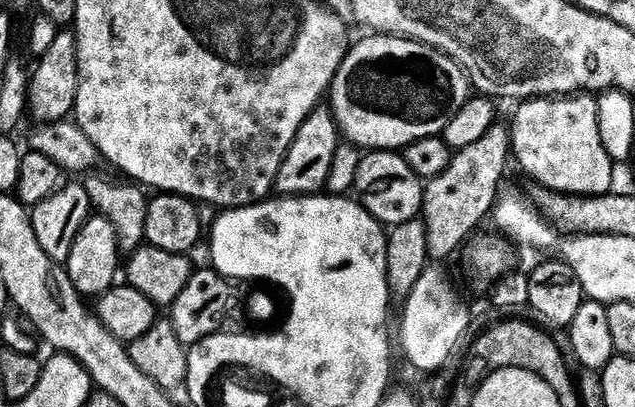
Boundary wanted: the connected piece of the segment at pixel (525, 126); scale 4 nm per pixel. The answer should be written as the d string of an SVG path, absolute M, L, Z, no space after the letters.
M575 93L565 97L539 97L528 99L517 104L518 112L514 115L514 124L509 124L512 155L531 175L535 184L554 191L566 192L569 195L598 196L611 193L612 173L616 166L611 160L606 163L608 153L602 155L604 141L598 143L600 125L594 127L594 116L598 114L598 101L593 94Z

